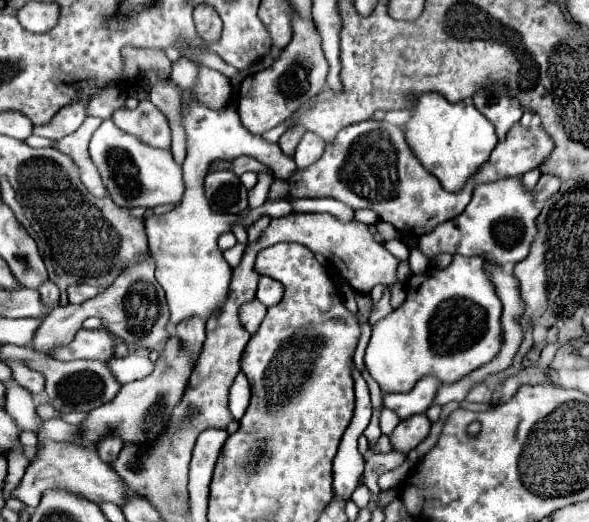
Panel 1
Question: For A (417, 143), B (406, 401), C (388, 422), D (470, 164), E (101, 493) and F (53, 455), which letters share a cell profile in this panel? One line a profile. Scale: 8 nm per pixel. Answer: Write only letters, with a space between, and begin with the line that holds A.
A D
B
C
E F

